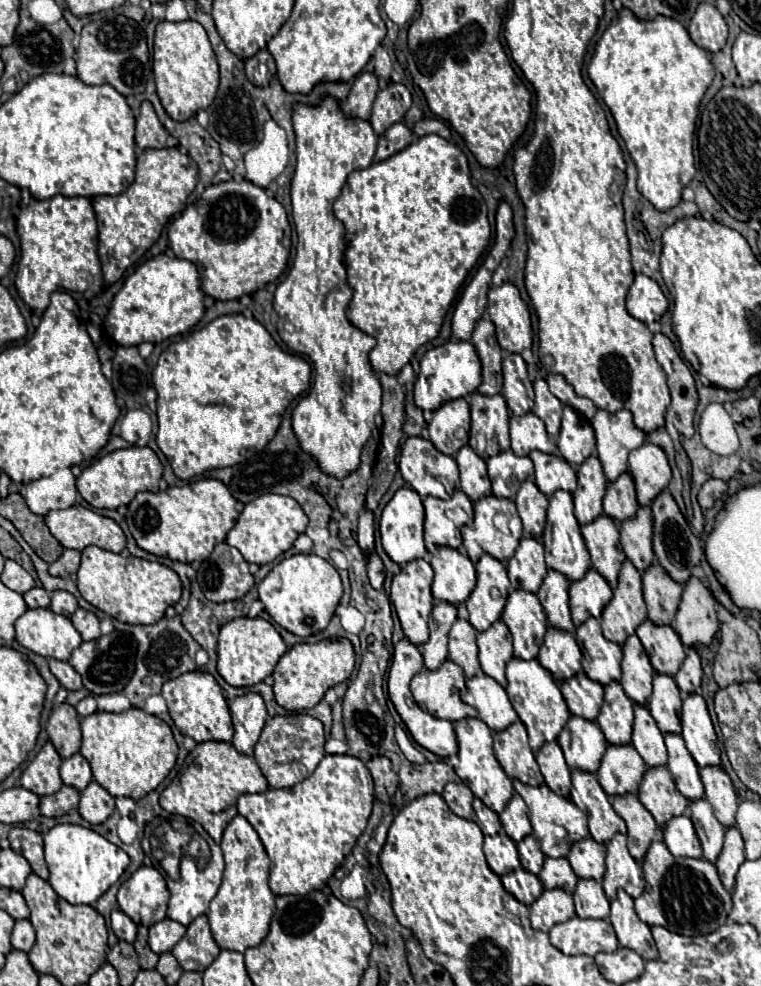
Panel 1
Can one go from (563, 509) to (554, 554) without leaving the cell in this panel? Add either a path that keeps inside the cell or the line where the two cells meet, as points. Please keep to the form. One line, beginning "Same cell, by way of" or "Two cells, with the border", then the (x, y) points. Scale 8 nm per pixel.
Same cell, by way of (562, 531)

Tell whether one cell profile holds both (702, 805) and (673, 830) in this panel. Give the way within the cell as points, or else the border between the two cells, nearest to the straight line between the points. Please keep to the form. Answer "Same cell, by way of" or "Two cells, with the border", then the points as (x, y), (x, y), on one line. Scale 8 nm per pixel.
Two cells, with the border (687, 814), (689, 814), (691, 822), (693, 822), (693, 826), (695, 827), (697, 836), (699, 837), (703, 849), (703, 858)

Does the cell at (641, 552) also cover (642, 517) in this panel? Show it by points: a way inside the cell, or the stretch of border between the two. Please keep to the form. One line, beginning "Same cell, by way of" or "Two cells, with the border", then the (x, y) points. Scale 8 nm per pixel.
Same cell, by way of (635, 535)

